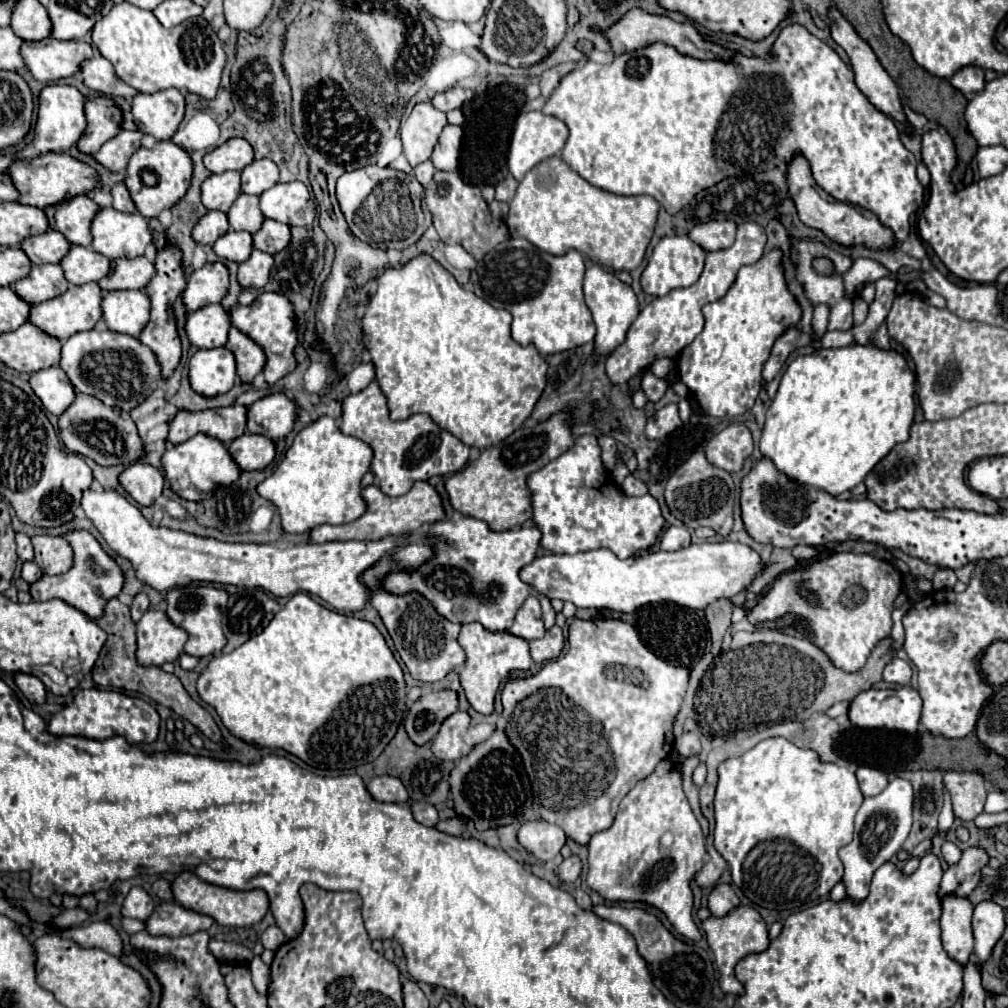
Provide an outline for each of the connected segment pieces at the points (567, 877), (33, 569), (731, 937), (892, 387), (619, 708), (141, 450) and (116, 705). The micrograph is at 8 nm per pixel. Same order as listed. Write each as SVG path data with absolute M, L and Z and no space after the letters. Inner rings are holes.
M571 855L569 859L565 859L559 867L557 867L557 871L559 871L559 877L563 879L563 881L567 881L567 883L573 883L575 879L579 879L579 875L581 875L581 857L579 855Z
M33 561L23 563L23 567L21 567L21 577L23 577L27 583L37 581L37 579L41 577L41 569L39 569L39 565L33 563Z
M739 905L733 911L729 911L725 917L709 917L709 919L705 919L701 923L701 927L705 931L709 949L713 951L715 965L719 969L719 985L721 985L721 991L733 993L733 995L741 995L743 993L743 985L737 981L737 977L733 973L733 967L745 955L759 953L759 951L765 951L767 949L769 937L767 937L767 925L765 925L765 921L761 919L761 915L755 909L751 909L747 905Z
M875 345L817 349L811 355L797 357L787 367L777 395L767 409L759 449L787 477L819 487L829 495L839 495L859 485L897 443L905 443L909 439L915 417L915 391L915 375L903 353L895 349L885 351Z
M573 619L569 623L569 649L559 655L557 659L549 661L543 665L543 669L535 675L529 677L511 677L503 691L501 691L501 703L503 703L503 723L505 723L505 731L507 731L507 739L511 739L511 745L519 751L519 757L523 759L523 767L527 771L527 777L531 779L531 789L535 791L535 803L539 805L541 811L541 819L555 823L559 827L563 827L563 831L567 833L567 837L575 839L577 843L589 843L593 833L599 833L603 829L609 829L617 807L621 803L621 799L635 787L637 781L645 779L647 775L651 775L657 767L657 763L661 759L665 759L671 749L673 749L673 721L675 715L679 713L679 707L683 703L685 697L685 689L687 689L687 681L689 681L689 671L685 667L675 667L659 657L655 657L639 639L637 631L633 629L633 625L621 621L621 619ZM565 697L575 703L579 709L565 709Z
M77 393L75 403L59 417L59 437L69 451L91 457L101 467L127 467L139 463L145 455L145 445L137 433L131 415L119 407L107 407L99 403L99 399L83 393Z
M81 689L73 703L55 713L49 721L49 731L53 735L79 735L89 739L107 739L113 735L123 735L127 743L153 743L159 735L159 713L143 699L125 695L121 691L103 689Z

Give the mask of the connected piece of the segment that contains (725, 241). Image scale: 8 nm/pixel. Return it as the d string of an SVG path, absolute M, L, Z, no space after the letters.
M711 221L695 225L689 237L705 251L719 251L731 247L731 243L735 241L735 229L737 225L731 221Z

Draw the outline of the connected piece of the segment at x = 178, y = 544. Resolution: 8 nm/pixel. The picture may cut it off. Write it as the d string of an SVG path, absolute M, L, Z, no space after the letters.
M115 489L83 491L81 507L101 531L109 547L129 559L137 577L157 591L189 585L193 581L231 583L247 589L261 587L275 597L291 597L303 591L321 597L337 611L359 611L369 597L359 575L383 555L393 553L399 545L395 537L385 537L381 541L299 543L291 547L277 547L273 543L225 543L167 527L153 527L141 511Z

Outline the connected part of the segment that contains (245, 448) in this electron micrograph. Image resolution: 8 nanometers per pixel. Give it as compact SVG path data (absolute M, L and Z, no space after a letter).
M245 433L229 445L229 453L243 471L265 469L275 457L275 445L265 435Z

